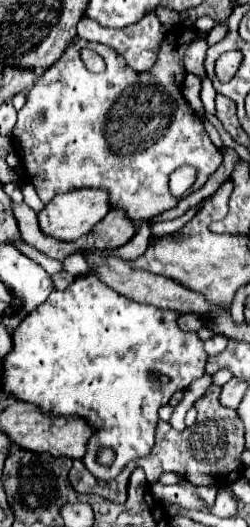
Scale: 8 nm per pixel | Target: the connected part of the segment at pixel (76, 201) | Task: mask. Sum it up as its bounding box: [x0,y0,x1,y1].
[37,187,109,241]

